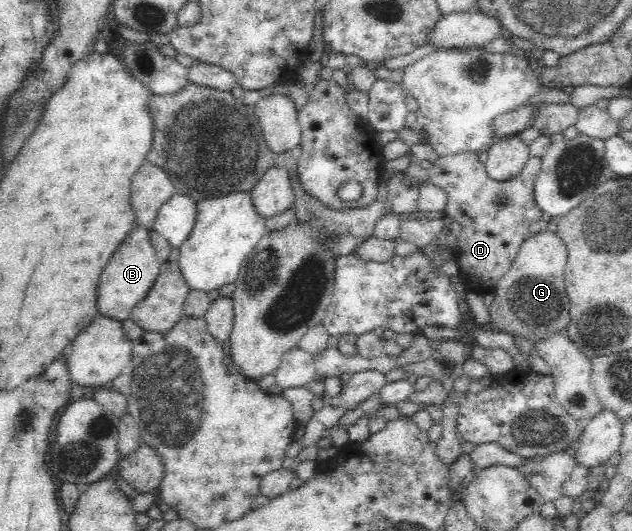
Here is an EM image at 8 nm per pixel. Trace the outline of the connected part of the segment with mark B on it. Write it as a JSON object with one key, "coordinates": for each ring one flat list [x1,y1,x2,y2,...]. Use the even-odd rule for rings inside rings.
{"coordinates":[[137,225,123,245,115,251,109,265,105,267,101,281,99,281,99,295,97,295,96,309,98,315,115,320,130,318,131,311,139,304,155,283,160,272,162,262,156,256,155,250,149,241,149,229]]}

